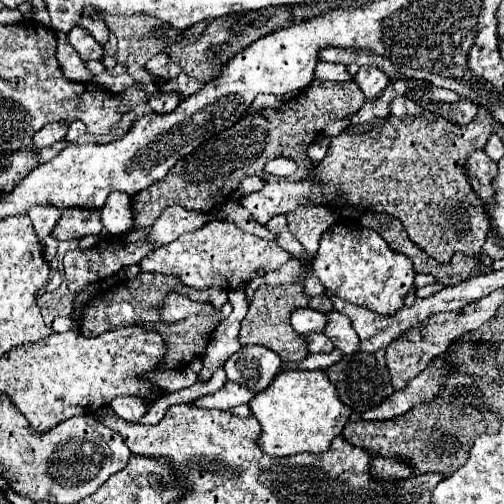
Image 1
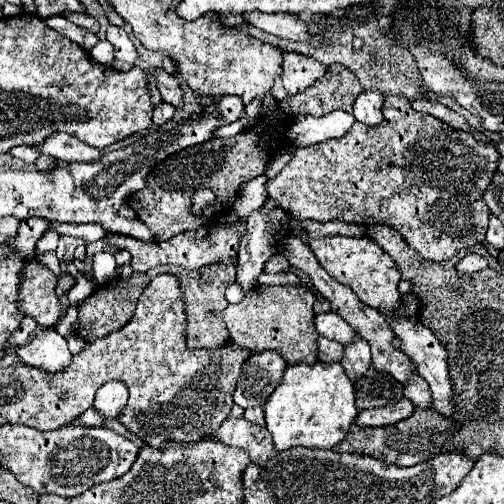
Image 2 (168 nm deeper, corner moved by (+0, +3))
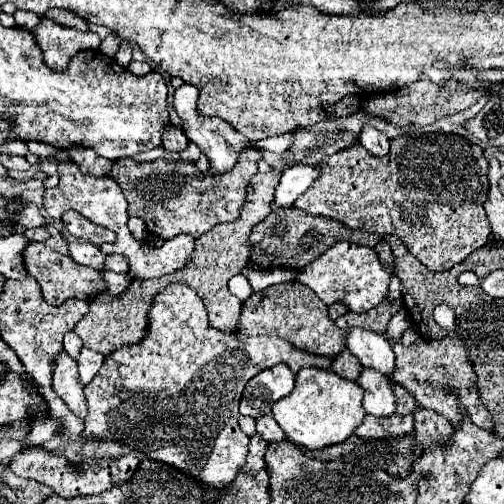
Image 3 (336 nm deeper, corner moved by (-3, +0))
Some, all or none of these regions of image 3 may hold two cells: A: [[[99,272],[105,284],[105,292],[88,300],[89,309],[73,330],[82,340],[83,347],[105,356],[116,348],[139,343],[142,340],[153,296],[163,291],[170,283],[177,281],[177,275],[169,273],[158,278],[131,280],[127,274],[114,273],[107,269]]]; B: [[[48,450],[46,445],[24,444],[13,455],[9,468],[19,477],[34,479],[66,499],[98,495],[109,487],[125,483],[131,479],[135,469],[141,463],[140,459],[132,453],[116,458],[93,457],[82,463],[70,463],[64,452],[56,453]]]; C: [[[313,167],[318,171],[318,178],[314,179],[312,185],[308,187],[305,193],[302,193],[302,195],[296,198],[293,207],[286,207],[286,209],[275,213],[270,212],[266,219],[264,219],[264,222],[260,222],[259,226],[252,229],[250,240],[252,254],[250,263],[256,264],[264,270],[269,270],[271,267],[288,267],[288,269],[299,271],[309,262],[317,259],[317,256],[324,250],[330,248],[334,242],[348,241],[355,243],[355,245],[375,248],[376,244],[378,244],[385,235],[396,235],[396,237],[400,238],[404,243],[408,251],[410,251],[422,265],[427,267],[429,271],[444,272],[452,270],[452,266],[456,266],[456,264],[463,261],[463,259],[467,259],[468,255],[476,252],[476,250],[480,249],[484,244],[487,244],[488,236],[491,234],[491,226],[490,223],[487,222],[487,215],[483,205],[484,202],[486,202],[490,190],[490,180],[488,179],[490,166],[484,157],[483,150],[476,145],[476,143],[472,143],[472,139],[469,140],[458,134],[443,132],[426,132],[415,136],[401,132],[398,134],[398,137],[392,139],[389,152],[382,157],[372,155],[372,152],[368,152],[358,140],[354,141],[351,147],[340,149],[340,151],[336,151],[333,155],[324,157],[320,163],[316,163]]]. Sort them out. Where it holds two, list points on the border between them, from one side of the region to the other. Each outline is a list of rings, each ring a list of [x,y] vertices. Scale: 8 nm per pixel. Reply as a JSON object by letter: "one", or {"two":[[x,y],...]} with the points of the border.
{"A":{"two":[[131,280],[127,288],[120,295],[105,292]]},"B":"one","C":{"two":[[293,207],[299,208],[305,213],[328,216],[351,228],[372,232],[381,238]]}}

